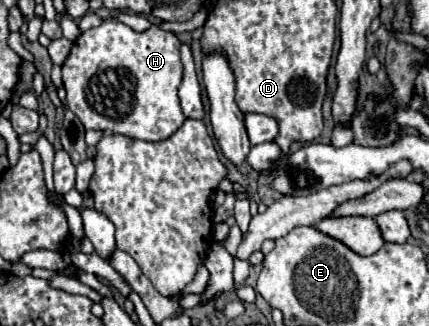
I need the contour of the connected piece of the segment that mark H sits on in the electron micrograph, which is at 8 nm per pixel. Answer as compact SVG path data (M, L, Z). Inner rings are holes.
M116 19L84 31L62 65L68 107L86 129L122 133L142 141L168 139L184 121L178 87L184 77L180 41L158 25L136 33Z

